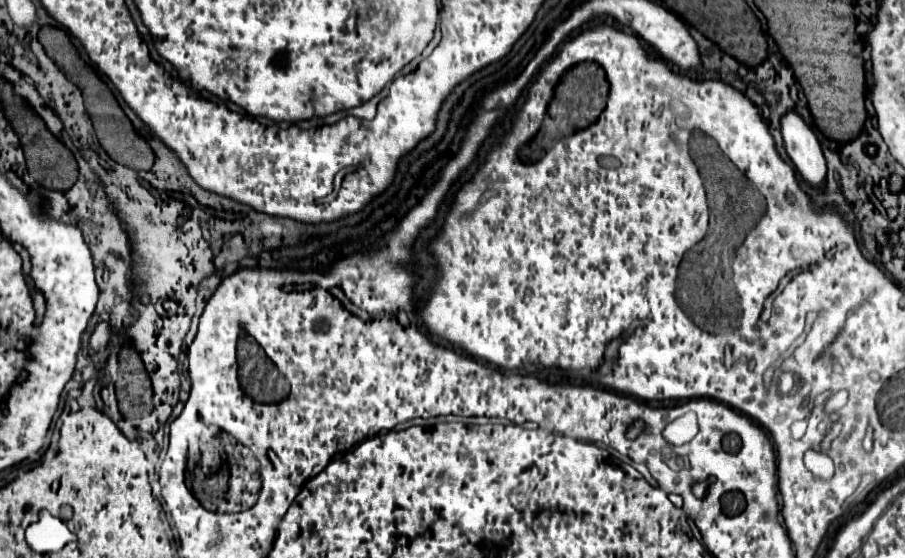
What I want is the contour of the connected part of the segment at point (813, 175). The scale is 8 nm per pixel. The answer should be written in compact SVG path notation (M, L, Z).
M796 111L782 117L782 137L788 157L800 177L814 189L826 187L826 159L814 131L802 121Z

